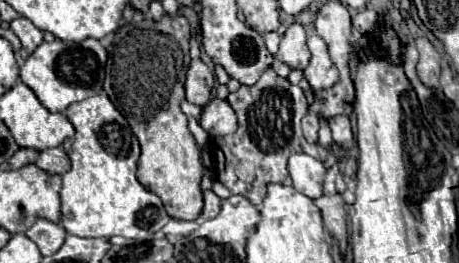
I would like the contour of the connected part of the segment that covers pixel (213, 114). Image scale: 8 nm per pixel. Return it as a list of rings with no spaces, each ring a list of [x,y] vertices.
[[[217,97],[209,105],[203,107],[199,123],[209,133],[211,139],[225,137],[237,131],[237,117],[235,117],[233,107],[227,101],[221,101]]]

